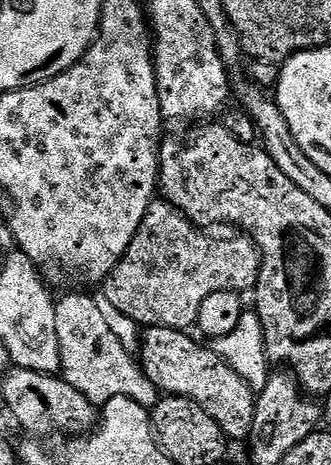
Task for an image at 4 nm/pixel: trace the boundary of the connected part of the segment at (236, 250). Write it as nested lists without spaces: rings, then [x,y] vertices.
[[[156,198],[152,200],[149,210],[145,210],[145,218],[141,218],[141,226],[137,226],[137,234],[133,234],[133,242],[129,242],[129,250],[125,250],[125,254],[121,258],[121,262],[117,262],[117,266],[113,269],[111,273],[108,274],[106,280],[103,281],[101,285],[101,295],[113,305],[117,310],[121,310],[121,314],[125,314],[125,318],[133,318],[133,322],[137,325],[142,326],[144,329],[148,328],[178,328],[180,330],[191,330],[198,325],[199,322],[199,311],[201,310],[201,302],[205,302],[205,298],[209,298],[209,294],[217,294],[218,292],[238,292],[240,294],[246,293],[245,290],[254,289],[255,284],[259,281],[259,266],[261,264],[261,256],[259,255],[259,248],[255,243],[252,242],[250,236],[246,234],[238,234],[239,236],[211,236],[215,234],[208,234],[206,231],[200,230],[195,227],[191,221],[187,220],[181,212],[178,212],[172,204],[167,203],[166,200],[162,198]]]

